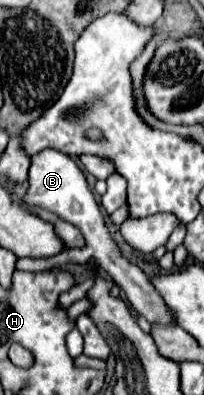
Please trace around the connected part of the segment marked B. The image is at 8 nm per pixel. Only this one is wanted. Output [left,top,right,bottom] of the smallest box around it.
[16,149,174,325]

